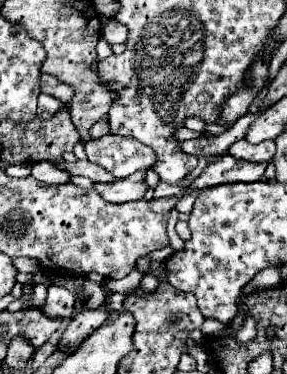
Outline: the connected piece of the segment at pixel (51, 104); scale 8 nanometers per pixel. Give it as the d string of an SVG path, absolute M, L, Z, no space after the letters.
M39 95L39 105L37 105L37 117L41 117L41 119L47 119L47 117L51 117L57 109L61 109L63 107L63 103L61 101L57 101L55 97L49 97L49 95Z

